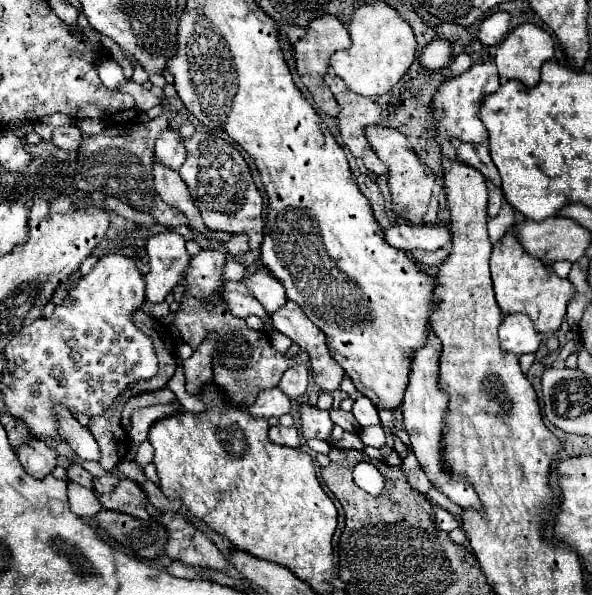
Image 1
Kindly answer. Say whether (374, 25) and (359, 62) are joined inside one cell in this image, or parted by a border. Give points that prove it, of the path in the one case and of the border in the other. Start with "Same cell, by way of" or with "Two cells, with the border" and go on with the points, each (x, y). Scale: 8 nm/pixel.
Same cell, by way of (369, 44)

